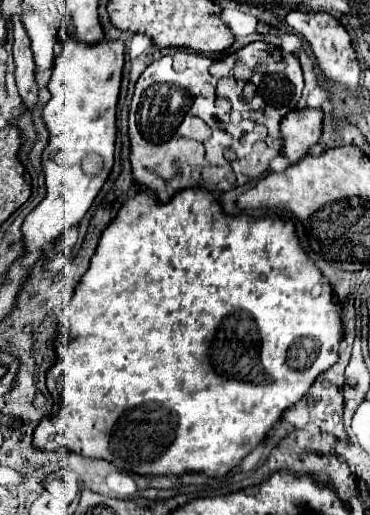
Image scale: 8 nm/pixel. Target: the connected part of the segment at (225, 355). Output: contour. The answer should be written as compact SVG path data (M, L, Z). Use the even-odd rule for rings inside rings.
M183 189L169 203L157 203L151 193L139 191L133 199L123 203L117 217L103 231L97 251L91 257L91 265L81 277L73 301L69 303L69 341L57 349L57 357L67 357L65 403L59 409L59 419L47 419L37 425L33 447L41 451L65 447L89 459L105 459L121 471L137 475L225 475L261 443L267 431L279 421L281 413L309 391L317 375L337 361L341 333L339 303L327 279L299 247L293 221L279 217L255 219L245 215L225 215L211 193L199 189Z

